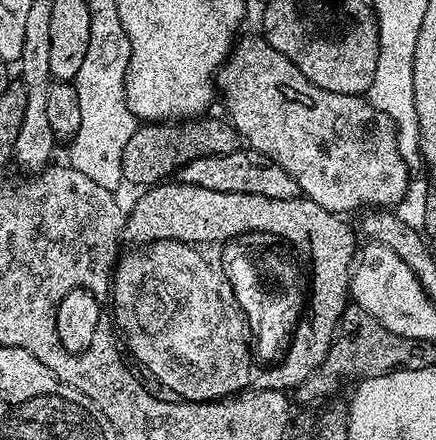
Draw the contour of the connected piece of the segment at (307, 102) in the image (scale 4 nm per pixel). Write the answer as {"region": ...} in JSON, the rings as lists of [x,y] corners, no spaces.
{"region":[[[242,35],[234,43],[233,50],[229,53],[229,59],[221,65],[219,73],[220,99],[221,96],[225,99],[225,108],[229,111],[227,113],[227,119],[241,133],[242,141],[256,152],[267,154],[267,158],[279,162],[279,166],[283,166],[283,170],[287,170],[295,178],[297,185],[301,187],[301,195],[315,202],[319,202],[319,206],[323,206],[323,210],[346,214],[345,212],[353,212],[356,208],[363,208],[362,210],[392,209],[392,204],[399,203],[404,198],[405,191],[409,188],[411,170],[406,166],[404,158],[399,154],[397,128],[391,122],[391,118],[387,118],[387,114],[375,110],[375,106],[371,106],[364,95],[335,94],[331,90],[323,90],[319,86],[315,86],[315,82],[308,80],[299,70],[299,66],[295,66],[295,62],[291,62],[291,58],[279,54],[279,50],[275,50],[275,46],[271,46],[266,42],[264,35],[256,35]]]}

